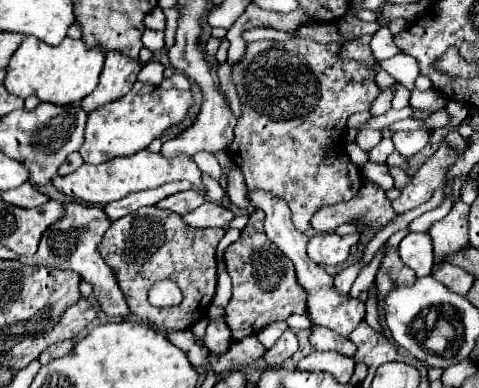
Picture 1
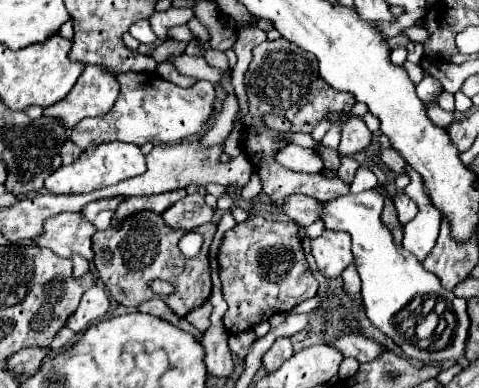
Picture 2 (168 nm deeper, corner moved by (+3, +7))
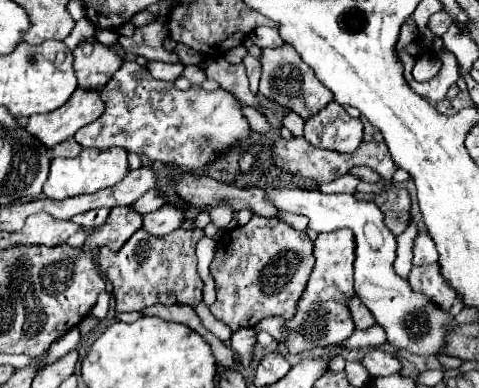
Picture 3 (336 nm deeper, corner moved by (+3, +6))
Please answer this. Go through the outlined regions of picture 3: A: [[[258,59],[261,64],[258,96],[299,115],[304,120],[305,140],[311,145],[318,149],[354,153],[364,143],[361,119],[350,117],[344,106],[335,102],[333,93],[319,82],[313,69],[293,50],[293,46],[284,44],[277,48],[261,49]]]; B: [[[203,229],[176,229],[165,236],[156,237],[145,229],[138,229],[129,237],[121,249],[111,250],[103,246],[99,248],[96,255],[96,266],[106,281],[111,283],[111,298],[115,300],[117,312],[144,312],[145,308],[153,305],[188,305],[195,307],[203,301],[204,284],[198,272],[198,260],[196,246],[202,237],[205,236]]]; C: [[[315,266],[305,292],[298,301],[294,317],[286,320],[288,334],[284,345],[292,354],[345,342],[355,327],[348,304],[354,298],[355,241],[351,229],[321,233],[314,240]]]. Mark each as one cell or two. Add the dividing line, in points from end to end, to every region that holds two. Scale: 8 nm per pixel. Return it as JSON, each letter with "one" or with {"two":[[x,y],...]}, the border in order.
{"A":{"two":[[334,100],[331,100],[304,121]]},"B":"one","C":"one"}

